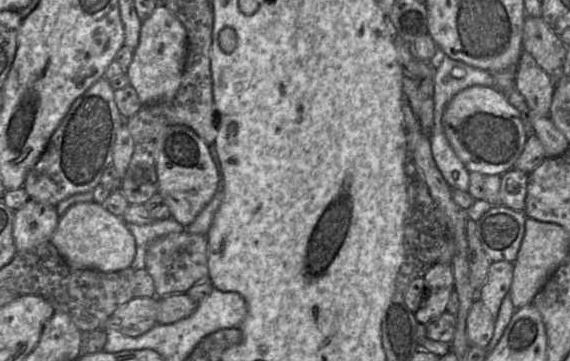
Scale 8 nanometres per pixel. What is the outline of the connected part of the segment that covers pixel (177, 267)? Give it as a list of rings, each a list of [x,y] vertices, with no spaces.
[[[184,231],[155,239],[147,248],[145,270],[154,281],[155,298],[187,293],[192,286],[208,279],[207,235]]]

